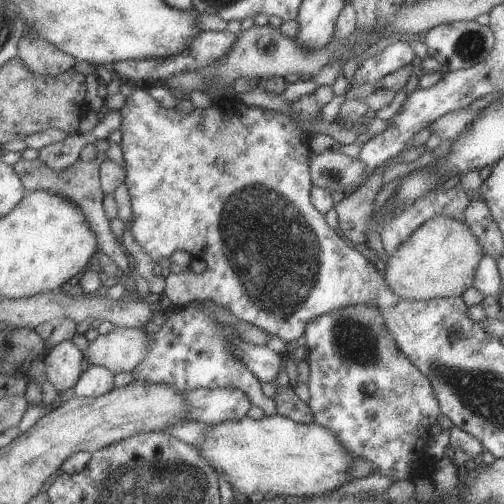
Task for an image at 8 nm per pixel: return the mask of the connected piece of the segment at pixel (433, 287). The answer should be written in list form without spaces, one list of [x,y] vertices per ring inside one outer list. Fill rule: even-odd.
[[[438,215],[417,228],[399,249],[386,254],[386,282],[403,299],[425,301],[462,296],[473,286],[479,260],[484,255],[466,222]]]

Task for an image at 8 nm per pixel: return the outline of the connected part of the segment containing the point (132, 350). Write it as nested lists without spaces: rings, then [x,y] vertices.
[[[116,327],[107,335],[98,335],[96,340],[88,343],[85,352],[90,364],[108,368],[113,373],[132,372],[144,360],[149,349],[149,334],[144,328]]]

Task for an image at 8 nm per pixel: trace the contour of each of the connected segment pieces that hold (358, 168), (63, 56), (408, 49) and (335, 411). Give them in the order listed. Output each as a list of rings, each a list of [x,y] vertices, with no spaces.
[[[340,151],[317,154],[310,157],[311,179],[316,187],[346,194],[349,189],[358,190],[368,180],[365,164],[358,157],[350,157]]]
[[[40,34],[23,38],[19,56],[34,72],[44,76],[60,76],[70,71],[77,62],[75,56]]]
[[[396,42],[388,46],[381,54],[368,58],[363,62],[353,77],[352,84],[364,82],[373,83],[379,81],[386,74],[390,74],[410,65],[416,56],[413,46],[408,42]]]
[[[370,303],[355,304],[321,314],[305,324],[304,336],[306,337],[306,346],[309,350],[307,362],[311,369],[308,381],[309,393],[311,394],[309,405],[312,409],[315,422],[321,424],[323,427],[329,428],[329,430],[337,436],[337,439],[340,439],[343,447],[346,447],[354,458],[364,458],[364,460],[373,462],[377,468],[377,471],[374,473],[389,476],[393,481],[403,481],[407,479],[410,472],[418,466],[418,458],[424,458],[427,455],[426,444],[431,438],[429,428],[437,424],[436,418],[441,414],[440,405],[437,401],[434,389],[430,384],[430,379],[425,377],[397,347],[394,335],[391,334],[389,328],[385,325],[380,311],[377,311],[377,308],[373,307]]]

